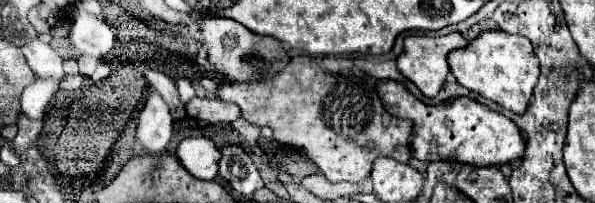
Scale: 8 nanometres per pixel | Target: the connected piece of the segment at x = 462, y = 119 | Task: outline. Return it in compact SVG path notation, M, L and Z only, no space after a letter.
M380 80L378 92L384 100L384 108L392 112L392 116L414 122L414 140L410 144L412 158L424 162L452 160L472 166L502 166L514 164L520 160L520 156L524 156L526 142L520 128L516 128L516 124L504 114L472 98L450 98L446 102L428 106L394 80Z

